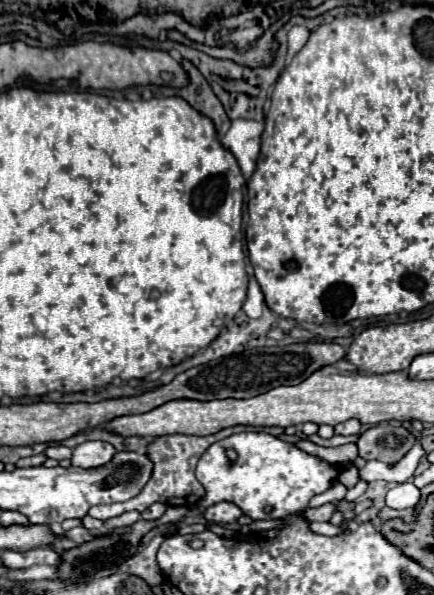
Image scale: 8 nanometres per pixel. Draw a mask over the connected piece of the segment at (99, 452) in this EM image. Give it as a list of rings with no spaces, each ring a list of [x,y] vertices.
[[[86,441],[72,449],[72,465],[76,467],[100,467],[102,463],[108,463],[116,449],[110,443],[104,441]]]

